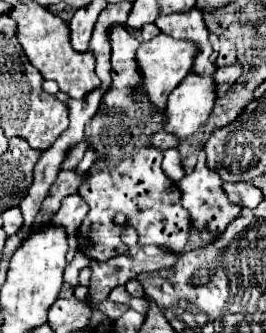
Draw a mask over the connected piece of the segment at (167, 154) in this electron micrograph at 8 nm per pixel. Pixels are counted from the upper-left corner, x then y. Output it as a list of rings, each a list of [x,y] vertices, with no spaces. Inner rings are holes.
[[[166,149],[163,152],[162,170],[174,182],[178,182],[185,176],[181,164],[181,156],[177,149]]]

